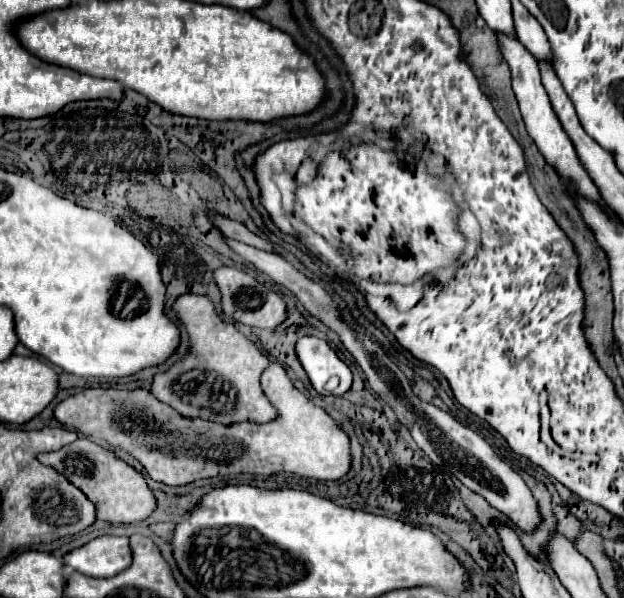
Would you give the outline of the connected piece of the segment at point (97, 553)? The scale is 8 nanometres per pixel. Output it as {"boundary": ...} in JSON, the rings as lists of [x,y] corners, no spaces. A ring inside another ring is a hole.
{"boundary":[[[103,535],[63,555],[63,565],[89,577],[113,577],[131,561],[127,537]]]}

